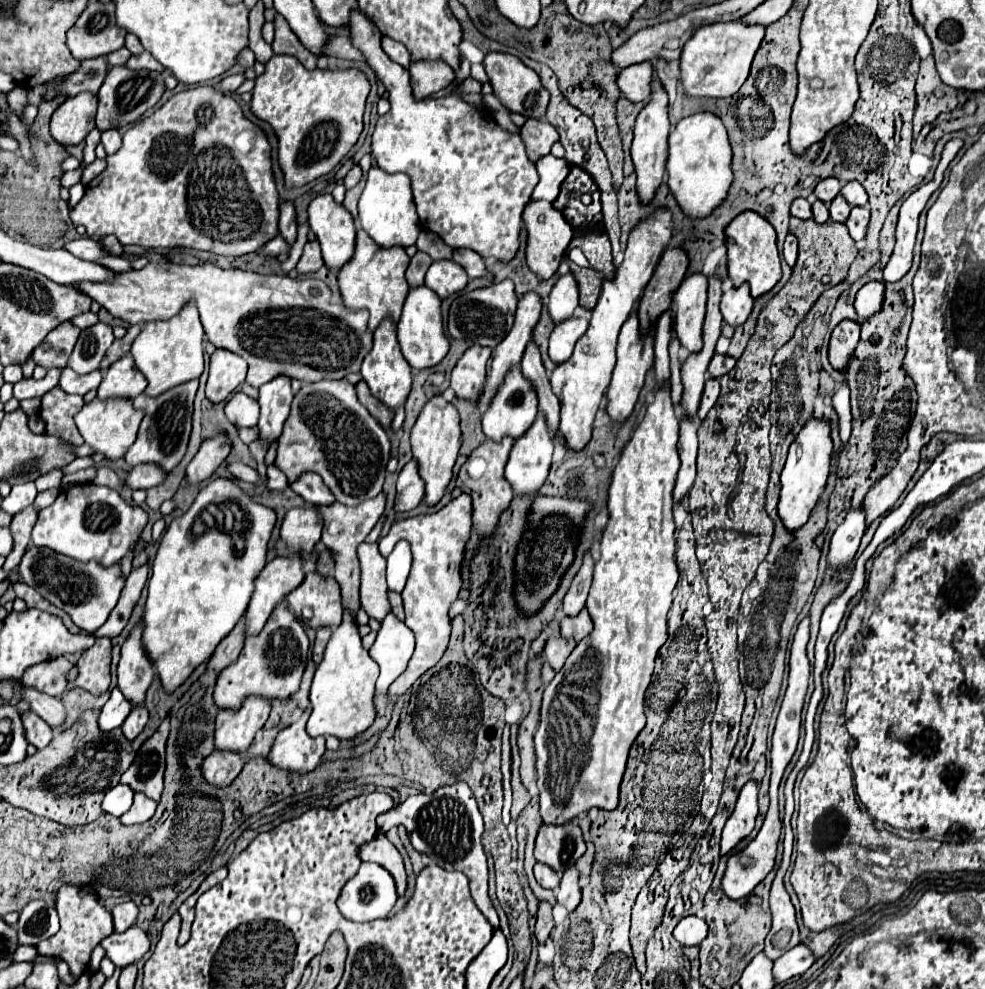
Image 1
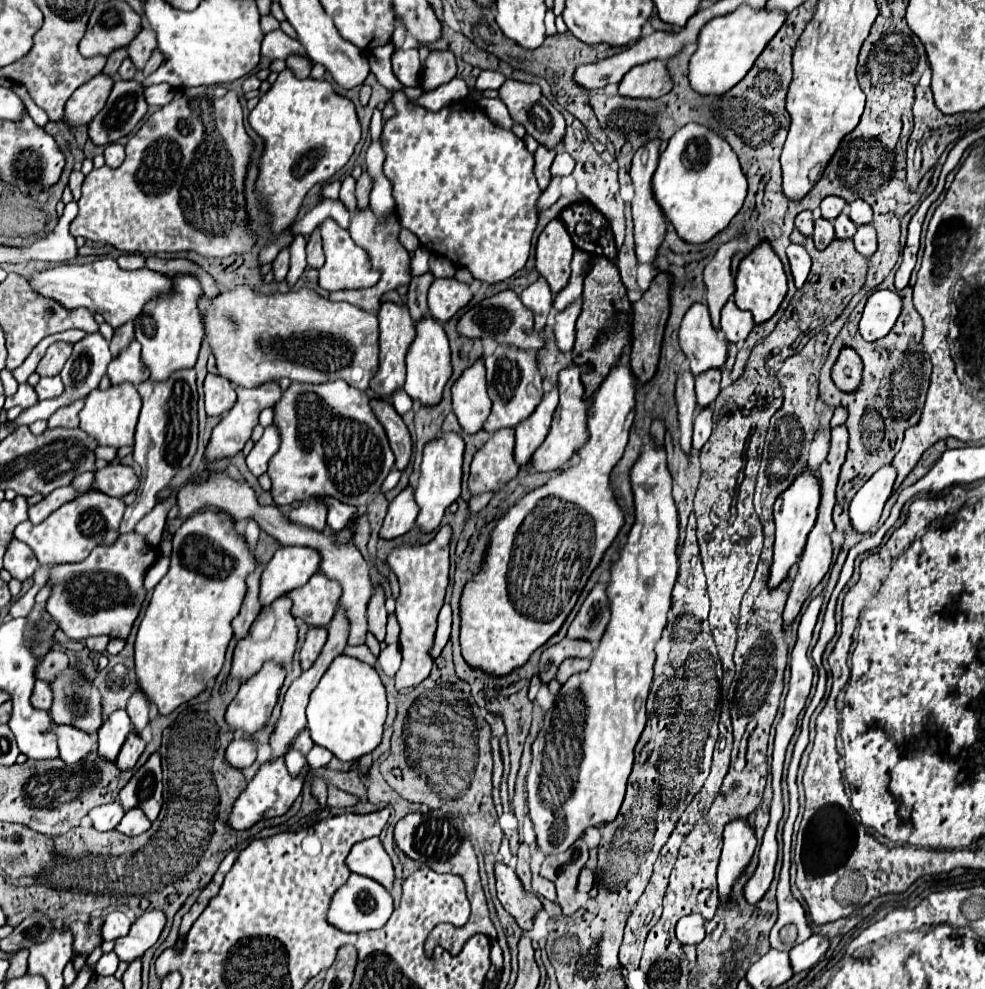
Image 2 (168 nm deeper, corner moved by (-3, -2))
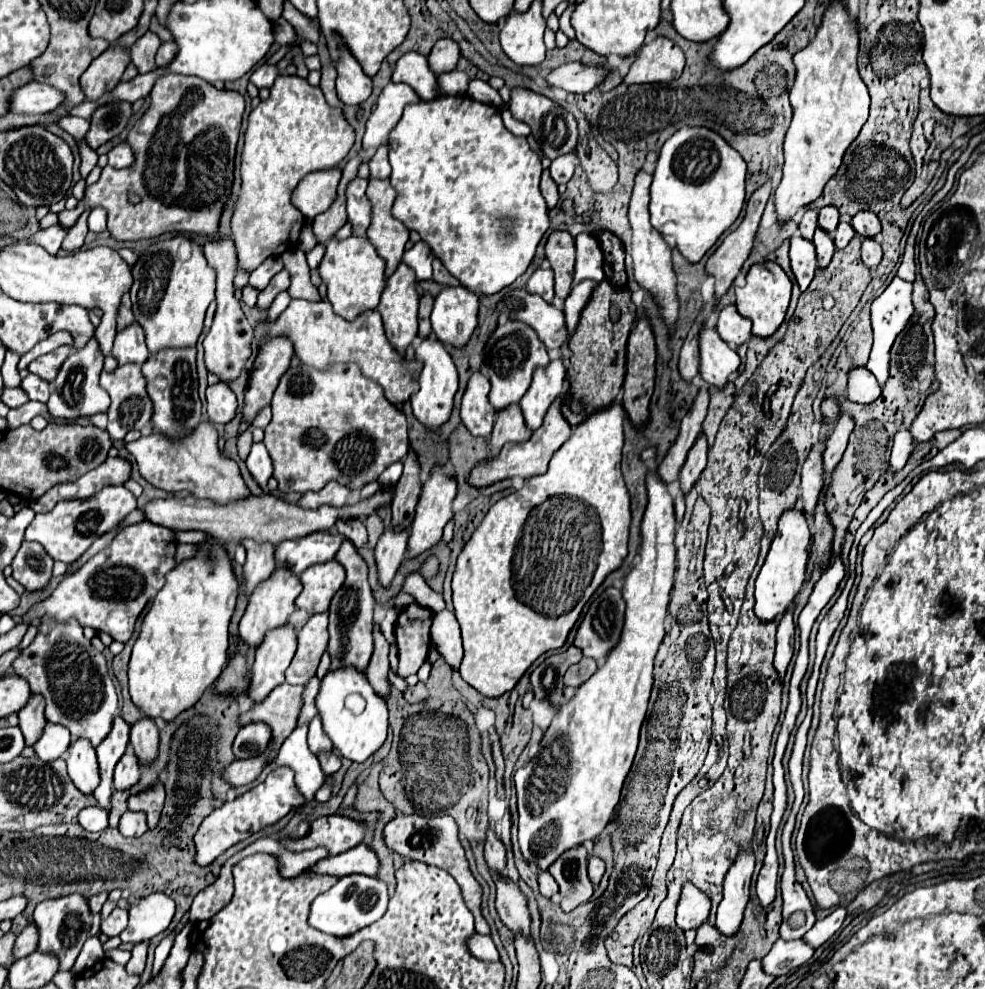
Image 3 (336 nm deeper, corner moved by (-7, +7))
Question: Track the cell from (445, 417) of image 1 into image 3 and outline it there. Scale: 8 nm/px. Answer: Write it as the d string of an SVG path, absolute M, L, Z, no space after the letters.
M435 466L433 472L431 472L431 478L423 484L421 498L419 498L419 504L417 504L417 512L415 512L411 530L409 530L409 542L407 542L407 558L409 560L417 558L419 554L433 548L441 540L443 528L453 518L451 502L453 502L455 494L457 494L457 480L453 476L449 476L449 474L445 474L441 466Z

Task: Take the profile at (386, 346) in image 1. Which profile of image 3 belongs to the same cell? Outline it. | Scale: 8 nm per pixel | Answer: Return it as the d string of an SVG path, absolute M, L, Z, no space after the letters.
M401 262L387 278L387 288L377 306L385 324L387 340L401 354L405 354L405 348L417 338L417 306L419 294L415 272Z

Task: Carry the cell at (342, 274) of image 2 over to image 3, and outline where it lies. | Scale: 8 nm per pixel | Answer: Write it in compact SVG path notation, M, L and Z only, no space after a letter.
M347 238L347 240L329 240L325 258L319 266L319 274L327 284L327 300L331 302L335 314L345 320L355 320L367 310L375 310L385 288L385 262L377 256L373 244L367 238Z

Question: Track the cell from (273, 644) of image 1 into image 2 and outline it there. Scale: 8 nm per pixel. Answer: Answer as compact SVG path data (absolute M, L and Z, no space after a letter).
M283 595L281 599L273 601L267 609L263 609L257 615L249 635L237 643L233 663L231 663L231 677L243 683L245 679L251 679L251 675L255 675L265 665L265 661L273 661L281 667L291 669L295 649L297 649L297 625L291 615L291 599Z

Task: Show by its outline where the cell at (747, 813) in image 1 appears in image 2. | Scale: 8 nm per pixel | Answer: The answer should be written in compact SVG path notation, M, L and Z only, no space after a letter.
M747 817L733 819L729 825L725 825L723 853L721 853L721 861L719 861L719 869L717 869L721 901L729 899L735 879L749 865L749 859L753 857L755 847L757 847L755 829L749 825Z

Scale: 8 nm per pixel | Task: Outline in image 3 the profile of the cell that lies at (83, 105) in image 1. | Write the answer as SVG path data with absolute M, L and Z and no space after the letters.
M119 44L109 46L109 50L95 58L95 62L81 76L81 90L85 96L89 96L89 100L97 100L113 88L113 82L117 86L129 62L131 58L127 48Z

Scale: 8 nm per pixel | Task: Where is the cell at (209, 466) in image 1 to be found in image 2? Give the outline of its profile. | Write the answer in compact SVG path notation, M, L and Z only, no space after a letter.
M269 381L265 385L259 385L255 389L245 389L245 387L237 387L237 403L233 405L233 409L229 413L223 415L223 419L217 423L217 427L213 429L213 435L209 439L209 445L205 449L205 461L213 463L217 459L223 459L223 457L233 457L237 455L247 439L251 437L251 429L259 423L259 413L261 409L265 407L273 407L277 403L277 399L281 399L281 389L279 389L279 383L277 381Z

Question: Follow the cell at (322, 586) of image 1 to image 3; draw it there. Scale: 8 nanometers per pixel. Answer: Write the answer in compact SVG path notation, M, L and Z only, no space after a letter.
M337 560L315 564L301 574L301 582L303 592L295 600L295 606L305 608L311 614L327 612L331 598L345 582L345 570L339 566Z

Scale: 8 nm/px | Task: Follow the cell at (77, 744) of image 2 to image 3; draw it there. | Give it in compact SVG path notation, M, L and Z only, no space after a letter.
M77 740L67 750L67 772L77 790L81 790L83 794L95 792L101 778L99 778L97 756L89 740Z

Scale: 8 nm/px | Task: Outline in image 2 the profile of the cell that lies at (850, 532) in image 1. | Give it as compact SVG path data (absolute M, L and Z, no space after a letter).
M885 465L873 475L853 497L851 507L849 507L849 517L851 517L851 527L857 533L869 533L883 511L885 501L891 495L893 481L895 481L895 469L891 465Z

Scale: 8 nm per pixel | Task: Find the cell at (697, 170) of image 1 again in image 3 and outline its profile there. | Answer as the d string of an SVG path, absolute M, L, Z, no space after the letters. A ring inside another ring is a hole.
M681 128L663 144L659 152L657 168L651 182L649 204L653 228L661 232L667 240L671 240L671 244L681 252L681 256L689 264L697 264L707 254L707 250L719 240L719 236L737 220L745 202L745 172L747 166L741 154L733 150L727 142L723 142L719 134L707 128ZM685 144L709 144L709 150L719 152L719 166L701 184L685 182L673 168L677 148L683 148Z

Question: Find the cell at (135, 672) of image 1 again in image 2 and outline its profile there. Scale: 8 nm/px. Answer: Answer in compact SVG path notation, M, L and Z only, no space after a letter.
M135 691L131 697L129 697L129 703L127 703L127 715L131 717L131 723L133 723L133 731L141 733L143 727L149 723L149 699L145 699L143 691Z

